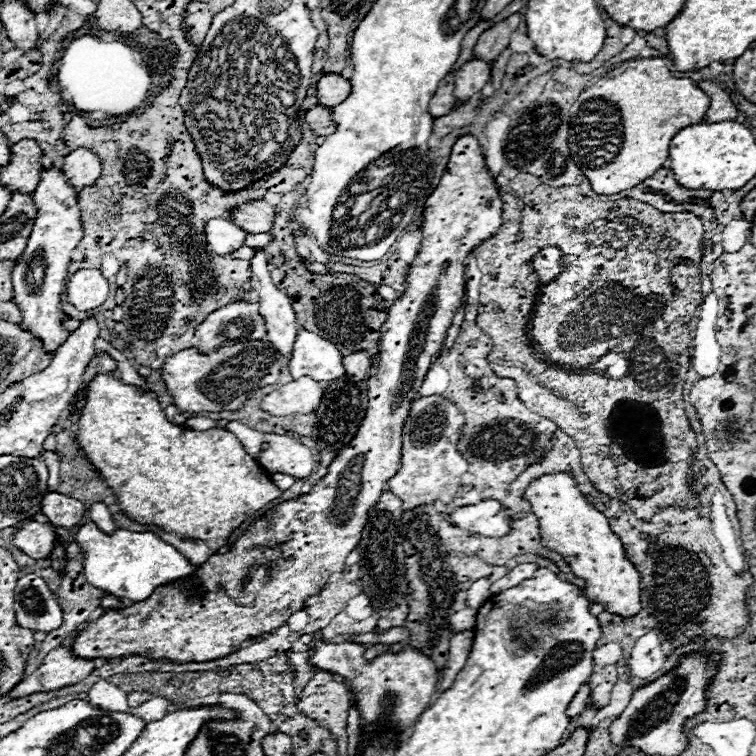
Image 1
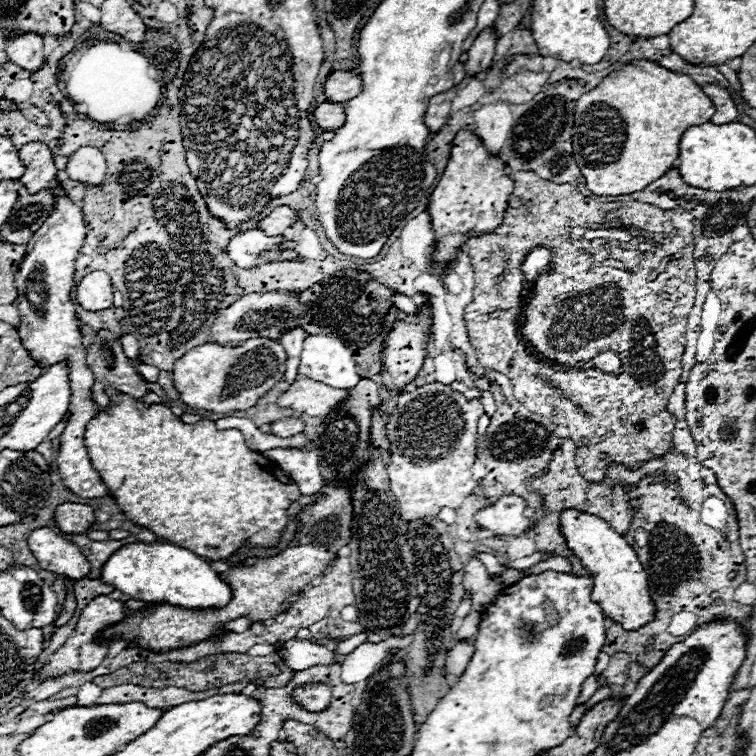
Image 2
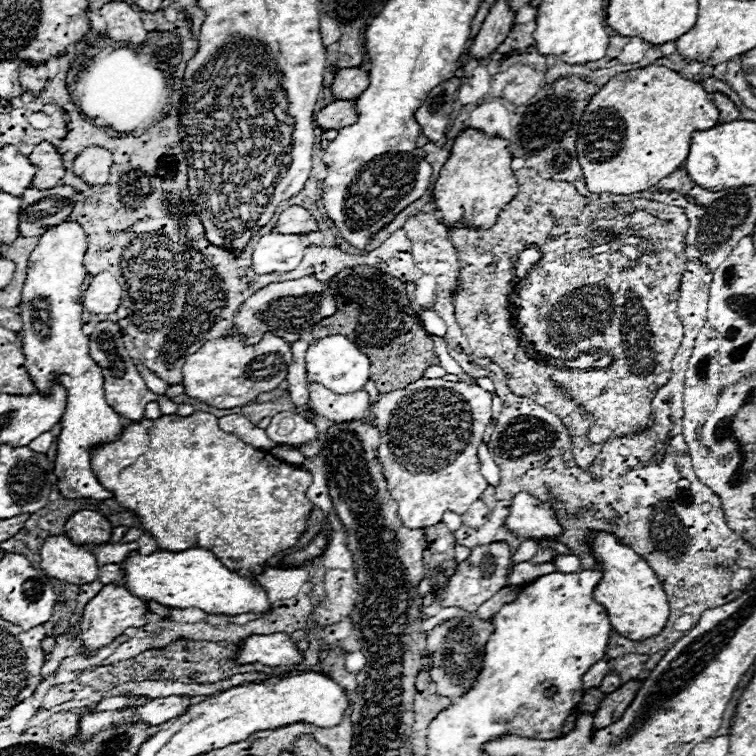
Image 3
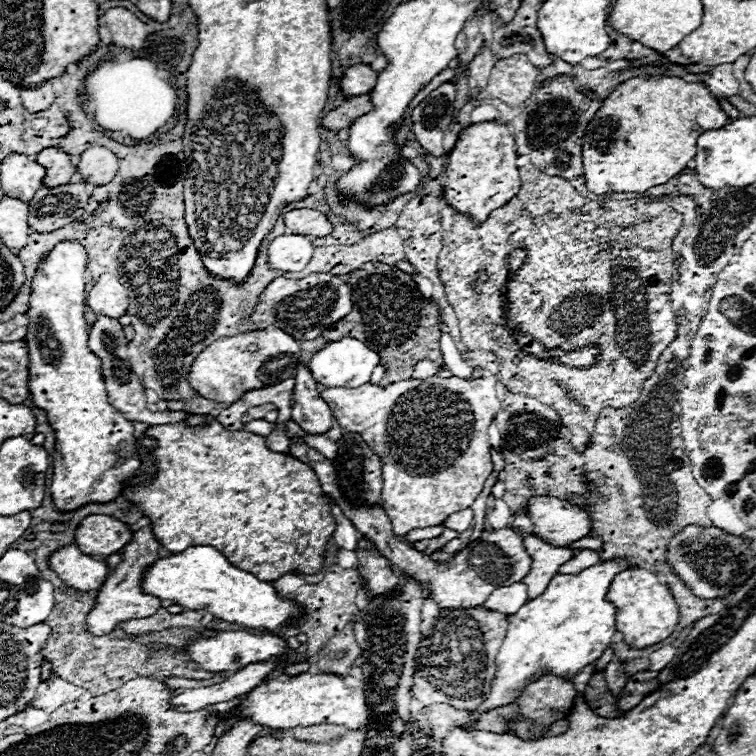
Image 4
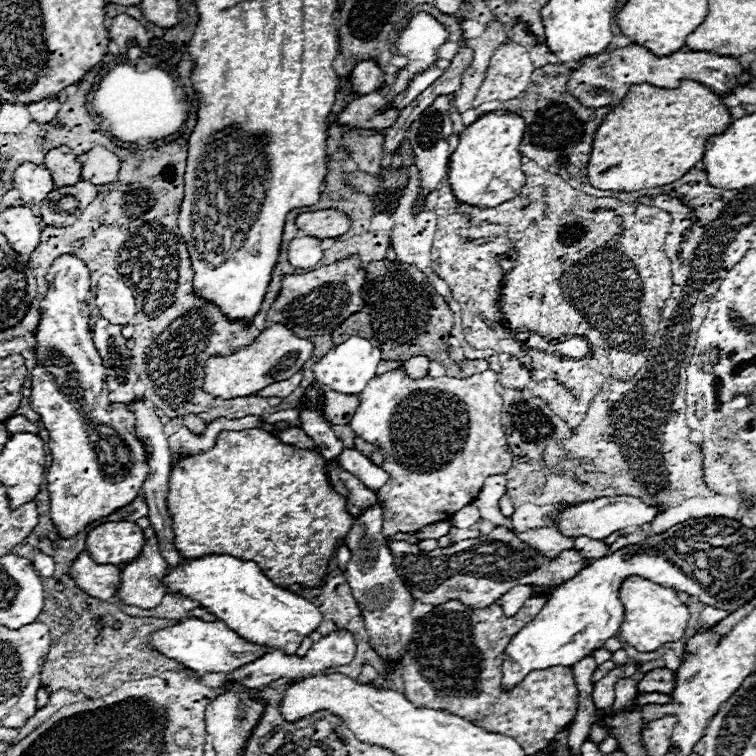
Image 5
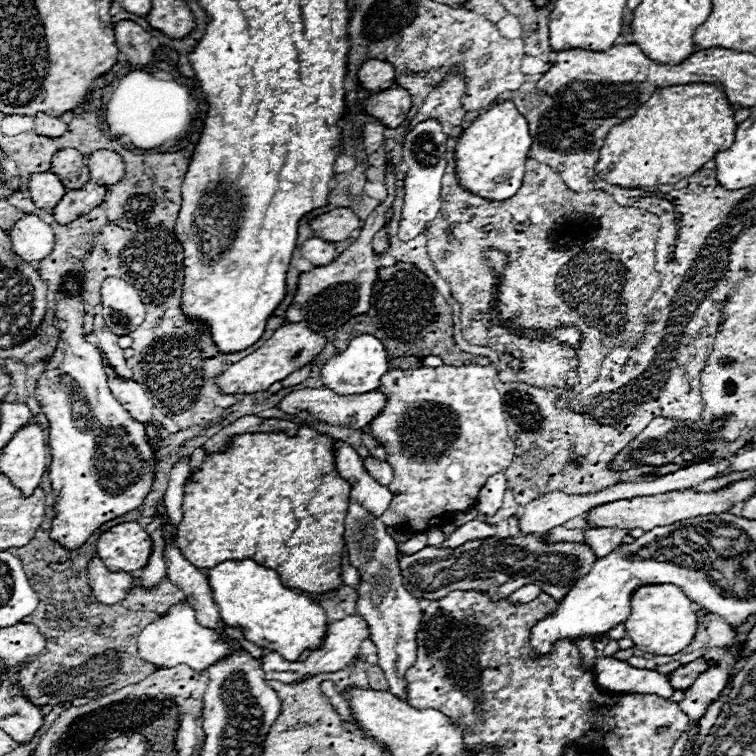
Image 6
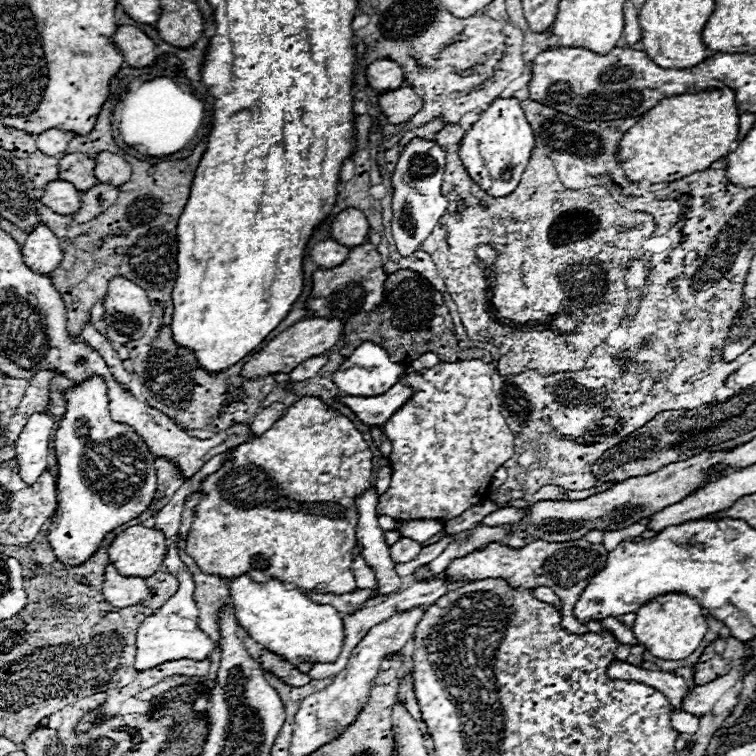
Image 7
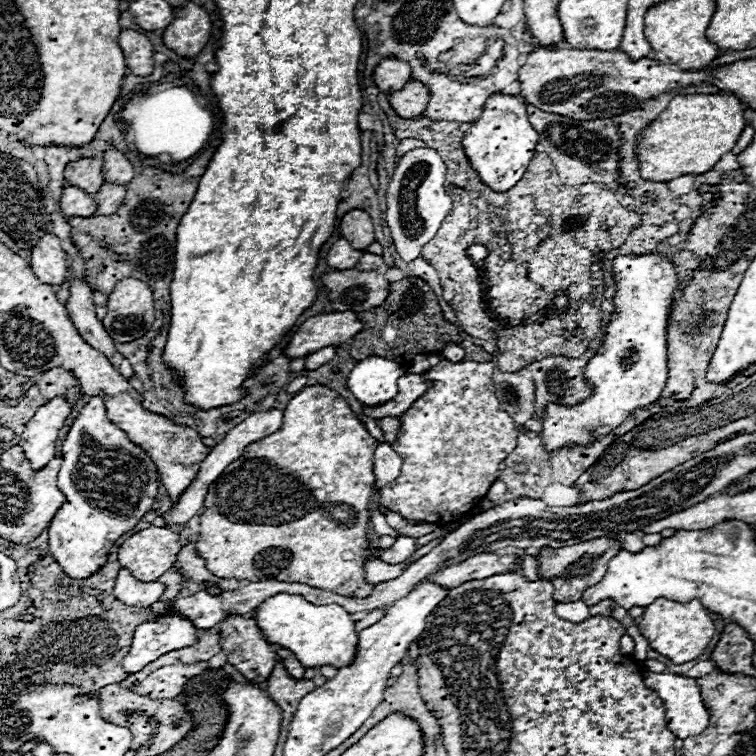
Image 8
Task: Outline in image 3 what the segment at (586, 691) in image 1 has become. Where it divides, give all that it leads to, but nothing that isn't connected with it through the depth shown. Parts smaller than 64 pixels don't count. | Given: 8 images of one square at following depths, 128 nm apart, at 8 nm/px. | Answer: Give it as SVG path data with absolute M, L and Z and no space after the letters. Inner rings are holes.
M600 660L598 664L594 664L586 674L584 674L584 690L588 688L598 688L602 678L610 672L610 662L608 660Z

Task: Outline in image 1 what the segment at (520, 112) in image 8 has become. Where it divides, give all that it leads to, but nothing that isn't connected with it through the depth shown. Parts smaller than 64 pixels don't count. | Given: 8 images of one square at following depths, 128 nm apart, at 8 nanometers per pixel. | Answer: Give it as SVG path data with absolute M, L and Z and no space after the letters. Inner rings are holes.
M462 136L452 146L448 168L442 174L438 188L426 200L420 226L422 242L412 268L408 270L408 286L404 294L388 308L388 320L380 328L382 336L378 342L378 356L370 368L368 408L360 424L360 432L356 432L354 440L336 454L332 466L328 466L328 474L318 480L308 494L282 502L280 506L266 512L262 518L248 526L248 530L228 548L226 554L212 554L204 564L200 564L196 576L156 588L148 600L136 602L128 608L106 610L100 618L88 622L72 642L74 656L86 660L114 660L120 656L138 654L148 656L150 660L172 660L178 664L224 658L236 652L242 642L280 628L294 612L304 608L304 602L310 596L316 596L326 586L332 574L346 568L346 556L360 542L370 510L378 504L388 478L392 478L400 468L404 424L410 416L412 400L416 398L432 366L432 356L446 348L446 338L454 316L464 304L464 260L478 244L494 236L500 224L502 202L498 198L494 178L486 168L480 144L474 136ZM196 586L204 588L202 596L196 596Z

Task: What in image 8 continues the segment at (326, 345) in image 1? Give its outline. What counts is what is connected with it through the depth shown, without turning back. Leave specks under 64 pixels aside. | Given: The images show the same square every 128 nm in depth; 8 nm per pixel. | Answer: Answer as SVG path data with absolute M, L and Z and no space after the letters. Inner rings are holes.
M368 356L350 370L348 374L348 390L362 404L376 406L392 400L396 396L398 386L396 380L404 374L400 364L382 356Z

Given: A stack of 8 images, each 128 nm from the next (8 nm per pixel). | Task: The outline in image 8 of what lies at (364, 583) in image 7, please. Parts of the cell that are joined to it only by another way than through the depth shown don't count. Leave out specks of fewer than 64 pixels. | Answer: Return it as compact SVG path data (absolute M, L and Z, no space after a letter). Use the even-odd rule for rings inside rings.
M370 558L366 560L364 568L366 568L366 580L368 584L378 584L390 578L396 578L400 572L404 572L410 564L400 562L400 564L388 564L382 558Z

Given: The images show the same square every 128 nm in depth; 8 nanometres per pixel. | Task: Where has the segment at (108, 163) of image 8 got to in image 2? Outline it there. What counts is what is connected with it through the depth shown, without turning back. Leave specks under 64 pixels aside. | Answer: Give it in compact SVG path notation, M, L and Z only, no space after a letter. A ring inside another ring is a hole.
M94 146L78 148L74 154L68 156L66 174L72 180L84 182L88 186L98 186L106 176L106 158Z

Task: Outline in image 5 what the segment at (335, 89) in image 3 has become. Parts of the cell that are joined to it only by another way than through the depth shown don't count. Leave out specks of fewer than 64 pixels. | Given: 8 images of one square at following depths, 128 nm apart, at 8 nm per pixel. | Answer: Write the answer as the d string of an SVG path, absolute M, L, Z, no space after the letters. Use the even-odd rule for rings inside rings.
M364 60L360 64L354 66L354 70L350 72L350 84L352 90L358 94L370 94L374 90L380 90L384 86L384 78L382 78L382 70L376 62L372 60Z

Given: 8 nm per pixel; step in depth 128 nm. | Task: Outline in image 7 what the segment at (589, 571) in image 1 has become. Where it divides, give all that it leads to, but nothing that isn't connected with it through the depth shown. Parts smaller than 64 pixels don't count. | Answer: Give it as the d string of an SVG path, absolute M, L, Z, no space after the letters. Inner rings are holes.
M670 592L670 594L660 594L654 600L650 600L648 604L644 604L638 612L636 612L636 620L632 626L632 632L638 640L638 644L642 644L646 650L652 652L652 656L656 658L664 658L664 660L682 660L686 656L690 656L702 642L704 634L706 634L708 626L702 614L702 606L680 592Z

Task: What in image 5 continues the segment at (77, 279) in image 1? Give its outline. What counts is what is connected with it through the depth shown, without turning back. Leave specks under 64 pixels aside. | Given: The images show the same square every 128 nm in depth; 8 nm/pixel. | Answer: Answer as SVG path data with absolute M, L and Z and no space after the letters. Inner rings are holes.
M104 274L98 282L96 290L96 306L100 316L110 324L130 324L136 316L136 302L132 290L122 282L108 274Z

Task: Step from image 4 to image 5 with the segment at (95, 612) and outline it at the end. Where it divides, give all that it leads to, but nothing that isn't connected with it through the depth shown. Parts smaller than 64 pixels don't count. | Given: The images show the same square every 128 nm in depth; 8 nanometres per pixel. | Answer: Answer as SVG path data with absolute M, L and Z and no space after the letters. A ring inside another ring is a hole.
M146 528L144 538L146 544L140 556L132 562L120 564L120 586L116 598L126 606L152 610L166 594L166 588L160 586L160 580L168 572L168 564L160 554L154 528Z

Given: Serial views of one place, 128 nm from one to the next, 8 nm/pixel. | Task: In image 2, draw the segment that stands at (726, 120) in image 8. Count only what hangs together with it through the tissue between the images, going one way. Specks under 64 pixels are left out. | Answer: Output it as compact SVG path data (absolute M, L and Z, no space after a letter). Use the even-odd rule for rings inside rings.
M634 60L620 70L610 72L596 88L582 94L574 108L574 160L586 178L586 186L596 196L632 194L664 176L678 160L680 136L690 126L710 122L714 114L712 100L686 74L676 74L650 60Z

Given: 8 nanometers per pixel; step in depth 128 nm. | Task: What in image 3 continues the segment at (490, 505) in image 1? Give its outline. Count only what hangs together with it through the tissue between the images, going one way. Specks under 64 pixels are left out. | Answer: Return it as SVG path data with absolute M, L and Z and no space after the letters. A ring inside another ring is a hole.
M520 492L512 498L510 516L506 518L504 526L518 538L534 538L534 540L560 536L562 530L552 508L526 492Z

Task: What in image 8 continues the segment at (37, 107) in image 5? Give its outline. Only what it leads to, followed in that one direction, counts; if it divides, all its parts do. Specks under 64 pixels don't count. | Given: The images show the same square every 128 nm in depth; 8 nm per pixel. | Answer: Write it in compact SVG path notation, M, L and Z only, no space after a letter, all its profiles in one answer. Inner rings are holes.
M46 146L46 164L48 164L48 174L50 174L50 190L52 190L52 196L54 196L54 202L58 204L58 198L60 198L60 192L64 188L64 168L66 164L70 162L68 160L68 152L70 148L68 146Z

